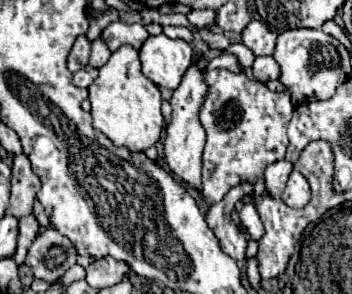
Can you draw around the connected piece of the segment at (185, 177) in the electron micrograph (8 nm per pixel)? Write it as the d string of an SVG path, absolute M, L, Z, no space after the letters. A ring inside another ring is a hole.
M204 61L192 63L188 73L182 77L182 83L174 89L174 95L170 99L172 119L166 125L166 141L164 141L164 157L166 157L170 171L198 191L202 187L200 171L202 171L202 149L204 149L204 129L200 125L198 111L200 111L200 105L202 105L204 93L206 93L204 75L200 71L202 67L204 67Z

